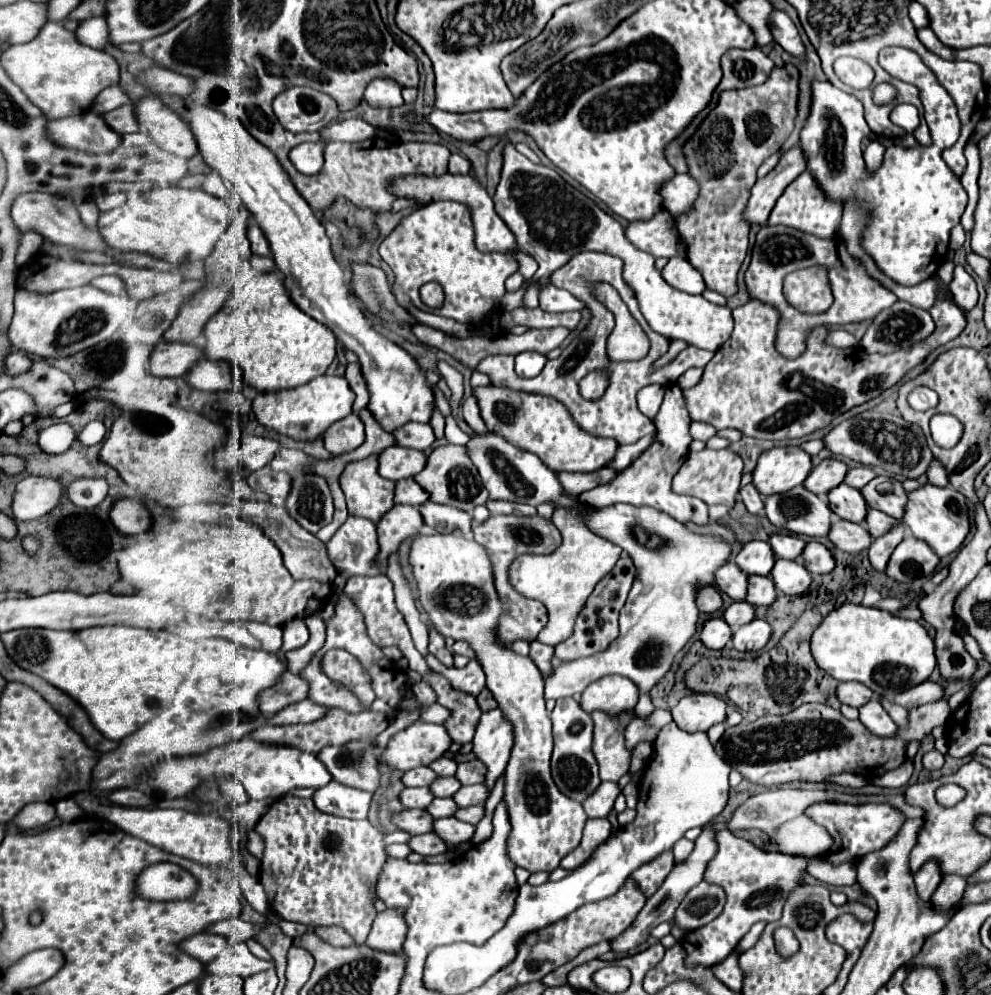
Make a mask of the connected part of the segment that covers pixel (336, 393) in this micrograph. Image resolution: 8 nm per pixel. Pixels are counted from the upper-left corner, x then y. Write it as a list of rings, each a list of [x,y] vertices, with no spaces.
[[[317,377],[297,389],[283,389],[279,393],[259,393],[253,399],[253,413],[257,421],[279,435],[295,441],[315,441],[329,425],[351,413],[355,393],[349,389],[345,377]]]

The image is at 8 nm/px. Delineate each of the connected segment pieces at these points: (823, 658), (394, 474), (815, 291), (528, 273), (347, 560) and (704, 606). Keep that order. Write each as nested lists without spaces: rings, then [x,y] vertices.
[[[853,603],[833,609],[821,621],[811,637],[811,653],[819,669],[837,681],[859,681],[887,699],[925,681],[935,669],[935,645],[921,623]]]
[[[393,445],[379,453],[379,469],[377,471],[385,479],[399,481],[399,479],[417,475],[425,467],[425,461],[427,461],[427,457],[423,451]]]
[[[799,269],[785,277],[783,287],[785,299],[791,301],[801,311],[807,313],[823,313],[833,303],[833,293],[829,289],[829,279],[825,269]]]
[[[517,253],[517,259],[519,259],[519,273],[523,275],[524,279],[527,279],[531,285],[537,285],[539,281],[537,279],[533,279],[533,275],[535,275],[535,271],[537,271],[537,263],[529,257],[529,255],[525,255],[525,253]]]
[[[349,515],[349,519],[327,543],[329,561],[341,577],[381,573],[381,569],[375,569],[373,565],[377,551],[379,545],[375,523],[355,515]]]
[[[705,587],[705,589],[697,589],[697,609],[703,613],[715,613],[717,609],[721,609],[723,601],[721,595],[717,593],[715,587]]]

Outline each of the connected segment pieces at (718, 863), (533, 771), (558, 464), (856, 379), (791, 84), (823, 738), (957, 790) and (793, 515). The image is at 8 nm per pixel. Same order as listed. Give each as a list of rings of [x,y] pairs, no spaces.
[[[719,831],[717,833],[717,853],[713,861],[709,861],[709,869],[705,869],[705,881],[711,885],[721,885],[727,895],[725,909],[721,915],[711,921],[709,925],[703,925],[701,929],[689,931],[681,937],[681,947],[685,949],[685,965],[687,967],[713,967],[719,965],[735,947],[739,945],[741,937],[749,931],[749,927],[757,921],[777,921],[781,917],[781,907],[787,899],[787,895],[793,891],[795,885],[801,883],[801,875],[805,873],[805,861],[787,853],[767,853],[759,847],[755,847],[747,839],[737,839],[731,831]]]
[[[435,533],[417,535],[413,539],[409,563],[417,581],[421,607],[429,615],[431,625],[443,637],[463,639],[475,649],[475,657],[487,675],[487,689],[513,727],[513,753],[503,775],[503,801],[513,825],[507,849],[509,859],[531,873],[553,871],[559,867],[561,859],[579,845],[587,813],[579,801],[565,797],[551,779],[549,759],[553,737],[551,719],[545,711],[541,671],[529,657],[519,657],[509,647],[495,643],[501,603],[495,593],[489,557],[479,543],[467,541],[463,535]]]
[[[495,385],[475,387],[473,393],[479,401],[481,417],[491,433],[505,437],[505,441],[513,441],[519,449],[527,449],[535,453],[555,473],[597,471],[605,467],[615,455],[617,449],[615,439],[581,435],[579,427],[571,421],[567,409],[553,397],[525,393],[525,391],[511,391]]]
[[[751,299],[733,313],[735,329],[731,337],[717,349],[701,381],[691,389],[683,389],[683,397],[691,419],[711,423],[719,431],[733,427],[747,437],[771,441],[807,437],[827,427],[837,415],[879,397],[913,367],[921,365],[937,347],[959,337],[967,325],[957,305],[941,299],[929,309],[935,331],[911,349],[899,349],[889,355],[865,353],[859,347],[837,349],[825,343],[827,329],[817,327],[809,331],[805,353],[789,359],[781,357],[775,349],[781,313],[773,305]]]
[[[793,63],[775,67],[763,85],[723,91],[717,105],[683,145],[689,175],[699,185],[699,197],[691,211],[675,217],[675,229],[687,249],[687,261],[703,275],[707,289],[725,297],[737,293],[737,273],[747,255],[749,225],[741,213],[749,189],[757,181],[757,167],[791,135],[797,103],[799,69]]]
[[[945,699],[919,705],[917,709],[909,709],[907,725],[899,727],[897,735],[879,737],[869,733],[865,725],[845,719],[839,709],[823,703],[805,703],[793,713],[763,715],[753,723],[743,721],[735,727],[727,727],[723,737],[717,741],[715,751],[749,783],[763,787],[781,787],[791,781],[817,783],[835,771],[851,771],[873,779],[901,767],[905,763],[909,741],[921,741],[931,735],[935,727],[947,723],[949,715],[951,709]]]
[[[955,784],[939,787],[935,792],[936,800],[944,807],[952,807],[965,797],[966,791]]]
[[[803,485],[787,493],[765,497],[765,511],[773,525],[807,537],[825,537],[833,517],[827,501]]]

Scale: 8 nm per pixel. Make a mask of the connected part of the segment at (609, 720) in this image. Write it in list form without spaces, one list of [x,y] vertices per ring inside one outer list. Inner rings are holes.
[[[601,711],[593,715],[593,755],[597,757],[601,781],[619,781],[629,771],[631,751],[623,747],[623,731],[635,713],[625,713],[621,717],[609,717]]]

